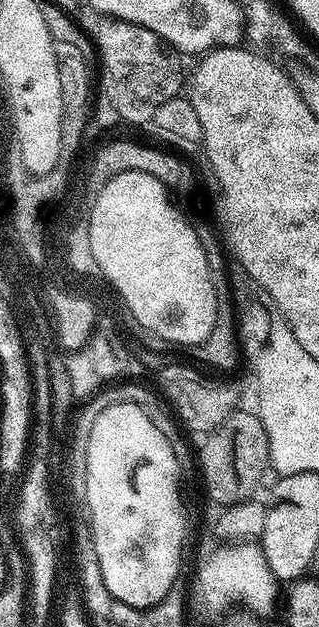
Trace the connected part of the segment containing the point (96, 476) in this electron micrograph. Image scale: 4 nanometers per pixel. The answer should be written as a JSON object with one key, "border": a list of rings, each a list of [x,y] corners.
{"border":[[[118,403],[114,407],[109,407],[100,416],[100,422],[92,429],[92,454],[88,458],[90,459],[90,477],[86,477],[86,499],[89,507],[89,523],[92,525],[94,550],[97,551],[98,566],[101,568],[106,591],[114,599],[118,599],[130,607],[149,609],[149,607],[158,604],[162,599],[166,599],[166,595],[172,589],[172,585],[181,576],[180,556],[183,555],[184,549],[186,549],[186,542],[180,538],[180,514],[186,508],[182,503],[176,505],[176,483],[182,477],[182,473],[176,470],[179,465],[178,459],[174,459],[174,451],[170,447],[166,435],[162,435],[162,431],[158,431],[158,427],[154,427],[150,423],[150,418],[147,417],[146,411],[142,411],[142,407],[138,407],[134,403]]]}

